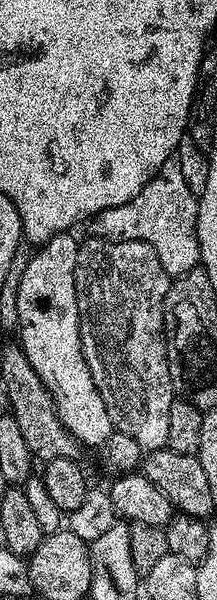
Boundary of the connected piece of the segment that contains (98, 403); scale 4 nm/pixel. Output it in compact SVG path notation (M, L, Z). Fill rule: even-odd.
M73 234L54 235L47 243L41 244L38 251L26 263L22 276L18 279L18 335L20 346L28 357L32 369L44 381L48 393L52 393L54 407L68 433L76 436L79 443L87 448L101 448L115 432L112 421L108 417L108 409L104 409L104 397L96 389L96 381L92 381L92 373L88 373L88 361L84 361L84 353L80 345L80 321L78 320L78 298L76 297L76 257L80 246Z

